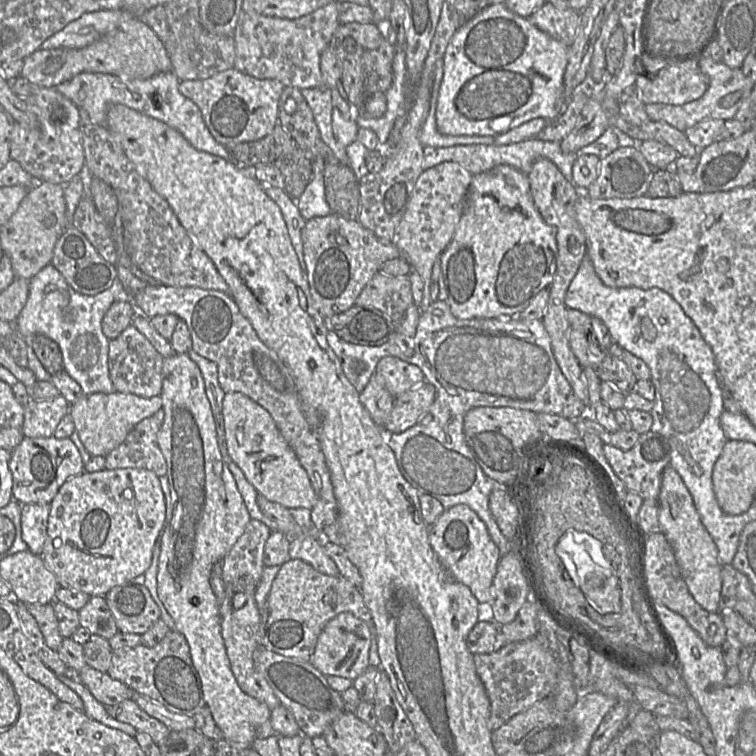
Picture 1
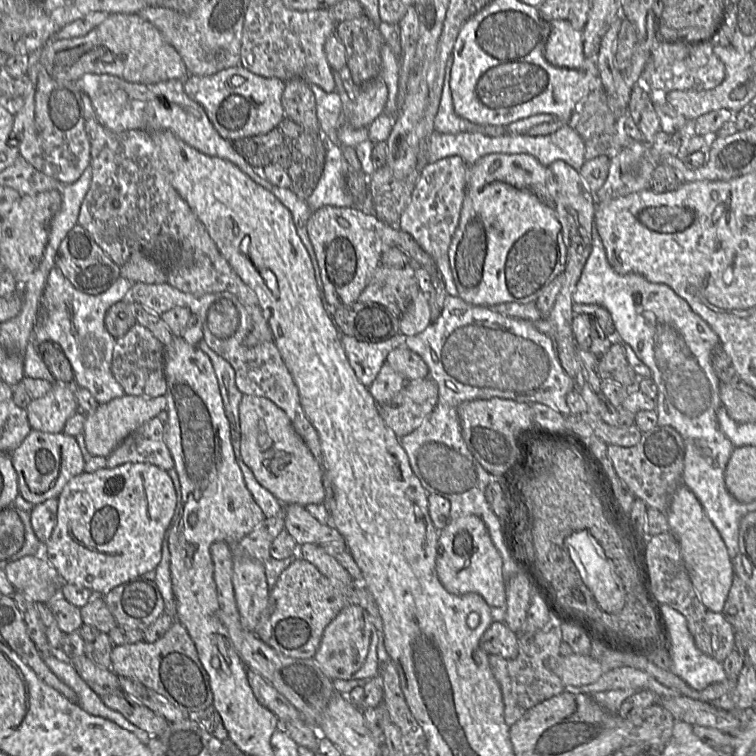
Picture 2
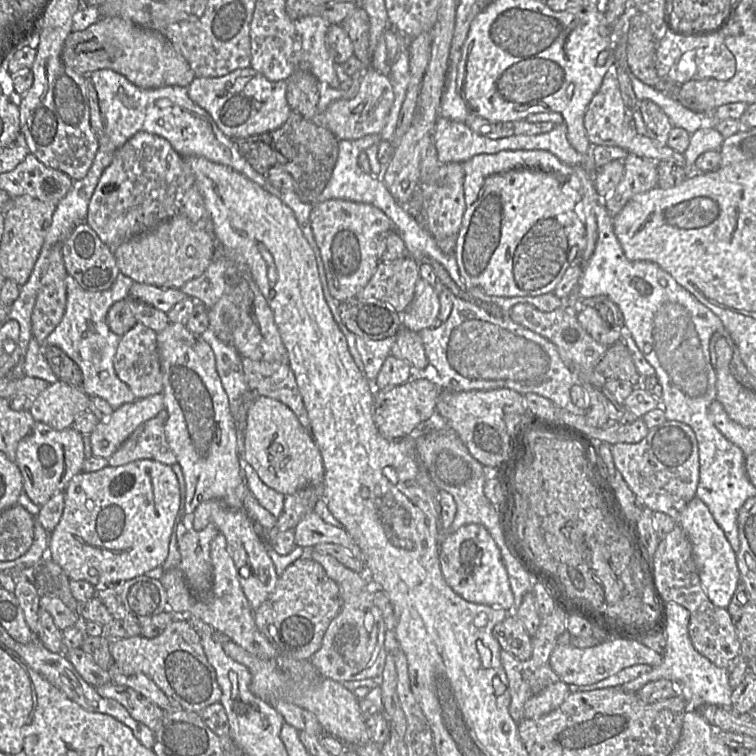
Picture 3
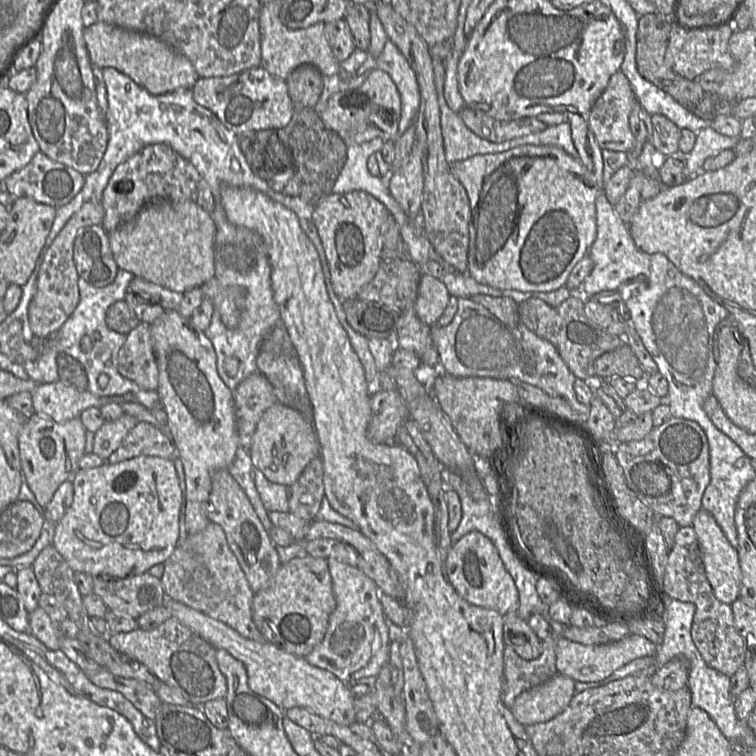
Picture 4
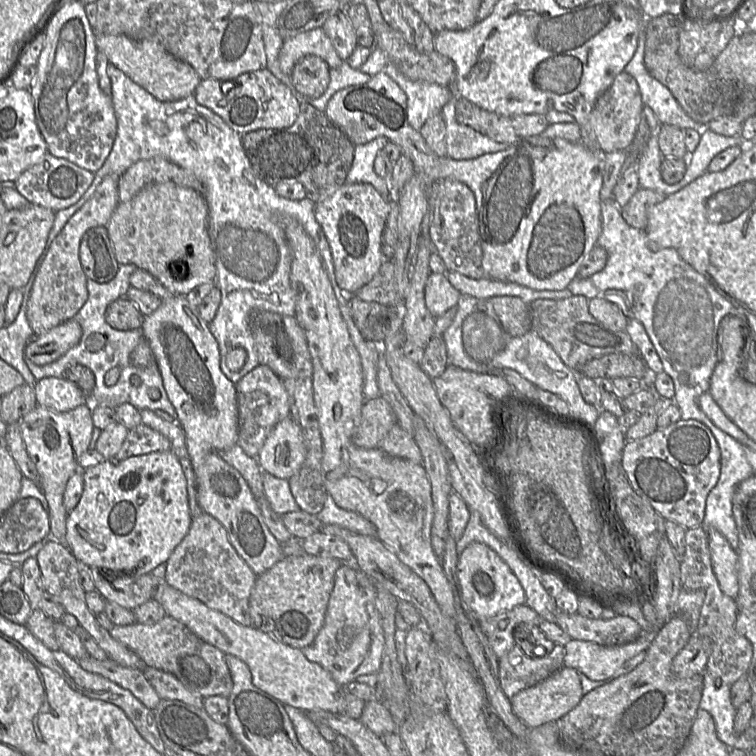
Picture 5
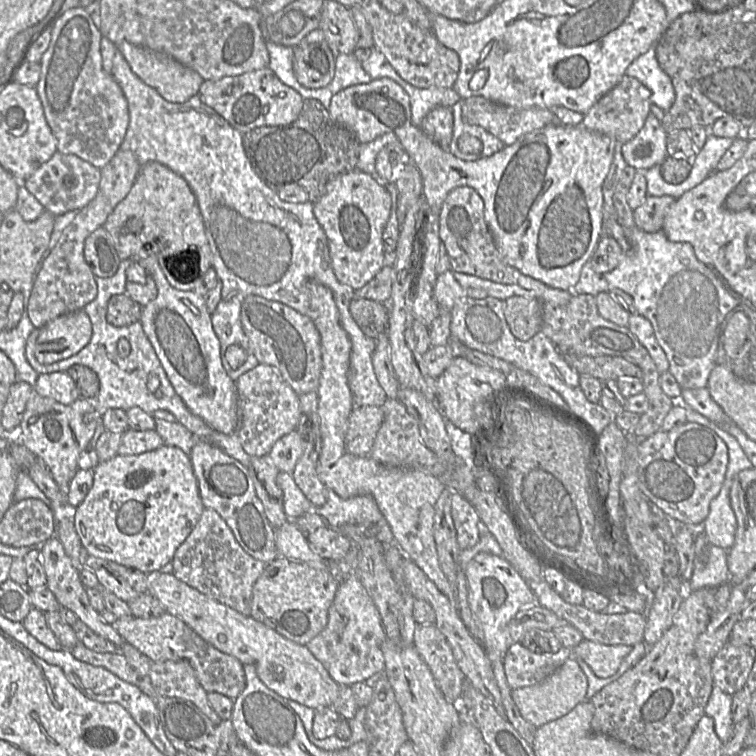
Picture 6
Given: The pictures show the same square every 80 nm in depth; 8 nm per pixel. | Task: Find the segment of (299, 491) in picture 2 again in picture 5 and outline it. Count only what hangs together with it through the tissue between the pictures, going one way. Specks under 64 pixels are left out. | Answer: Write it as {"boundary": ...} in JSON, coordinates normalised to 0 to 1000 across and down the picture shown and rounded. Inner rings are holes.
{"boundary":[[[384,549],[358,567],[339,608],[349,624],[382,635],[398,619],[405,597],[399,567]]]}

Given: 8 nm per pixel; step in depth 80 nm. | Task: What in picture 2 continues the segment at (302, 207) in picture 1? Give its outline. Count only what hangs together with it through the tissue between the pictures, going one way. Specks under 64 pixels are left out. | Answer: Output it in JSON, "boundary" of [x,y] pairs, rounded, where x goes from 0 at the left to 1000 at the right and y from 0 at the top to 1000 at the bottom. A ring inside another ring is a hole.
{"boundary":[[[429,177],[431,196],[430,218],[426,233],[409,262],[405,265],[411,279],[427,272],[471,274],[484,283],[493,283],[493,270],[488,257],[478,270],[468,270],[458,247],[459,213],[450,193],[440,190]]]}

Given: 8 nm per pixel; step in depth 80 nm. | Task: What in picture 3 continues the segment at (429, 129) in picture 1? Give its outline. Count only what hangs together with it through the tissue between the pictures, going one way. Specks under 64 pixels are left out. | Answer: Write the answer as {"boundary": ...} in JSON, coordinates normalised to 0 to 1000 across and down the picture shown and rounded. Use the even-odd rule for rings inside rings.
{"boundary":[[[610,65],[597,69],[594,74],[593,98],[582,138],[582,153],[614,163],[622,151],[604,120],[604,90],[608,77]]]}

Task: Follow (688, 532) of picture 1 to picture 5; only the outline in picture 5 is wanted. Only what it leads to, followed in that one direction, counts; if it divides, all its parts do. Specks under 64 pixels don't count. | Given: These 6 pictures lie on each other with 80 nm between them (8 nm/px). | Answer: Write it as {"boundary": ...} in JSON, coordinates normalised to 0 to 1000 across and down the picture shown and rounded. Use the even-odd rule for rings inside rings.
{"boundary":[[[937,700],[935,712],[944,761],[954,782],[974,791],[976,784],[976,733],[948,701]]]}

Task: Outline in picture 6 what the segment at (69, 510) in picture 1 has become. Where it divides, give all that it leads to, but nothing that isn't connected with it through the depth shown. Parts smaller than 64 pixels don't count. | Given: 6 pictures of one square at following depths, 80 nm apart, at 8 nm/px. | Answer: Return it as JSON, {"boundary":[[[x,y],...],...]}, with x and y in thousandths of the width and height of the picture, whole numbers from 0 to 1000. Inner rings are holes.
{"boundary":[[[214,589],[184,602],[153,602],[124,620],[123,642],[98,677],[98,697],[114,735],[148,742],[192,759],[205,759],[226,743],[235,724],[263,689],[271,671],[251,602],[238,593]]]}

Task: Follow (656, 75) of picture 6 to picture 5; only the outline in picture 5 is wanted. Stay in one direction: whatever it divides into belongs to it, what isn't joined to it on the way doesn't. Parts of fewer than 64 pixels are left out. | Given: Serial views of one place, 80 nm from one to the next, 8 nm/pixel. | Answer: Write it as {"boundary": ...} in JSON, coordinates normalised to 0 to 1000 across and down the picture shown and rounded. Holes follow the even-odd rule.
{"boundary":[[[851,33],[851,38],[845,44],[840,71],[824,93],[840,104],[851,138],[864,147],[869,159],[876,164],[922,173],[935,169],[935,167],[927,165],[913,156],[885,118],[858,98],[852,85],[852,67],[853,42]]]}

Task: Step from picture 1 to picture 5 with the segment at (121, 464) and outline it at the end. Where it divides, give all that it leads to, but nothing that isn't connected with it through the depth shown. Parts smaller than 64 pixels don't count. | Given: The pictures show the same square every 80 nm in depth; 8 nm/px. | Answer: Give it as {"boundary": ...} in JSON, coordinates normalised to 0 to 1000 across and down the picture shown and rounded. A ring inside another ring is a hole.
{"boundary":[[[185,561],[171,569],[149,608],[138,610],[159,611],[172,604],[217,597],[226,597],[225,583],[209,570]]]}

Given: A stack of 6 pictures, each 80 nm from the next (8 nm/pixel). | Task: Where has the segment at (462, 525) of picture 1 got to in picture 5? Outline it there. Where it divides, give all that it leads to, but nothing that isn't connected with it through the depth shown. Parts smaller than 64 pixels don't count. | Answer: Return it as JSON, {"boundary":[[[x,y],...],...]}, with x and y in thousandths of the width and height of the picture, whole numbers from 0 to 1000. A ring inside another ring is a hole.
{"boundary":[[[626,717],[607,734],[604,767],[610,790],[624,813],[632,820],[668,811],[683,802],[694,800],[696,790],[687,767],[665,739],[647,722]]]}

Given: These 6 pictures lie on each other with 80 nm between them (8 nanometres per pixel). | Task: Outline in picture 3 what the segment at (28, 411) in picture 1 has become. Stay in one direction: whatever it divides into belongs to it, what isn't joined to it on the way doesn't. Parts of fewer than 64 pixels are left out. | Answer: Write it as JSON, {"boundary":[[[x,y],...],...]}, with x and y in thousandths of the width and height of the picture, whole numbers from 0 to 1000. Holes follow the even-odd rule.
{"boundary":[[[75,504],[44,528],[38,542],[46,558],[81,570],[116,542],[119,524],[106,512]]]}

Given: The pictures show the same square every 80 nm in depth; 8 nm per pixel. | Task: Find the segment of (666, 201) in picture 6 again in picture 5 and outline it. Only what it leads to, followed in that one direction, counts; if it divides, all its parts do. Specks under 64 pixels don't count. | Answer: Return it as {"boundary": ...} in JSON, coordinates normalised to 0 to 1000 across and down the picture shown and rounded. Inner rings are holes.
{"boundary":[[[847,247],[831,269],[820,276],[820,282],[832,299],[853,306],[858,276],[880,262],[880,258],[865,251]]]}

